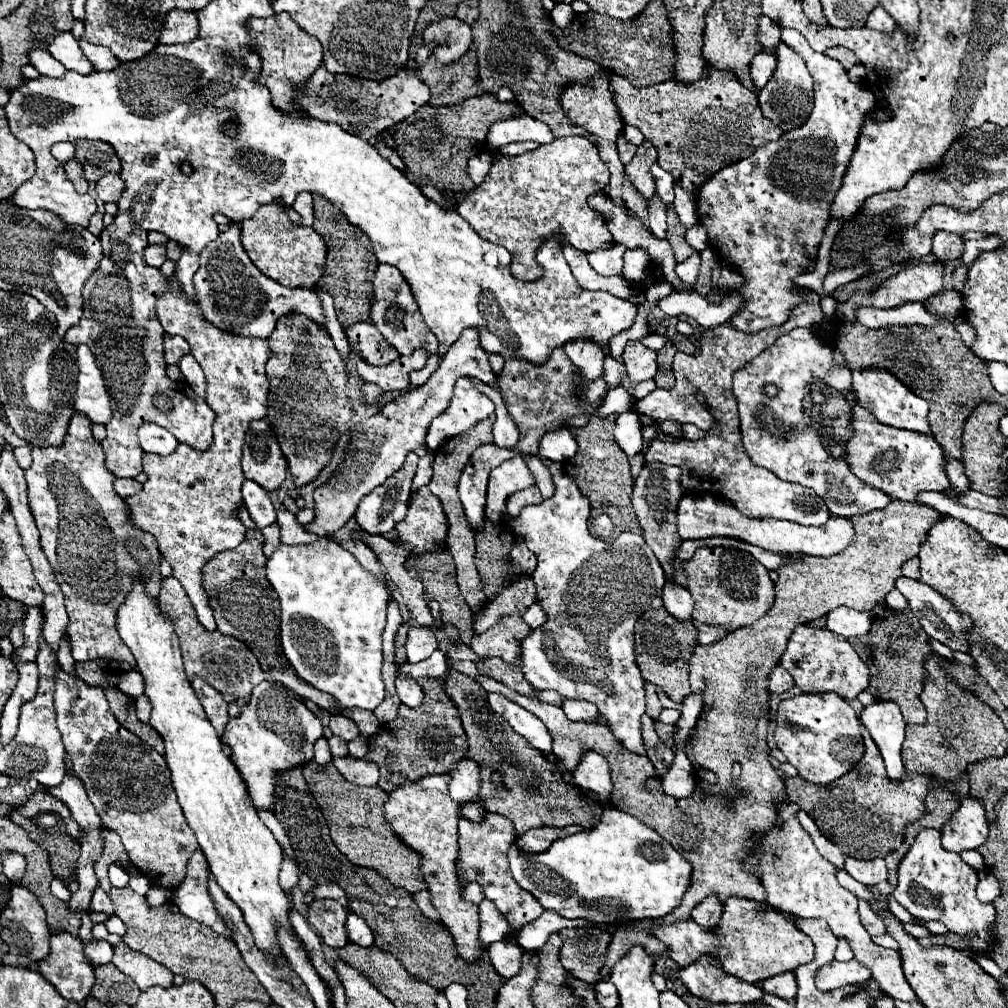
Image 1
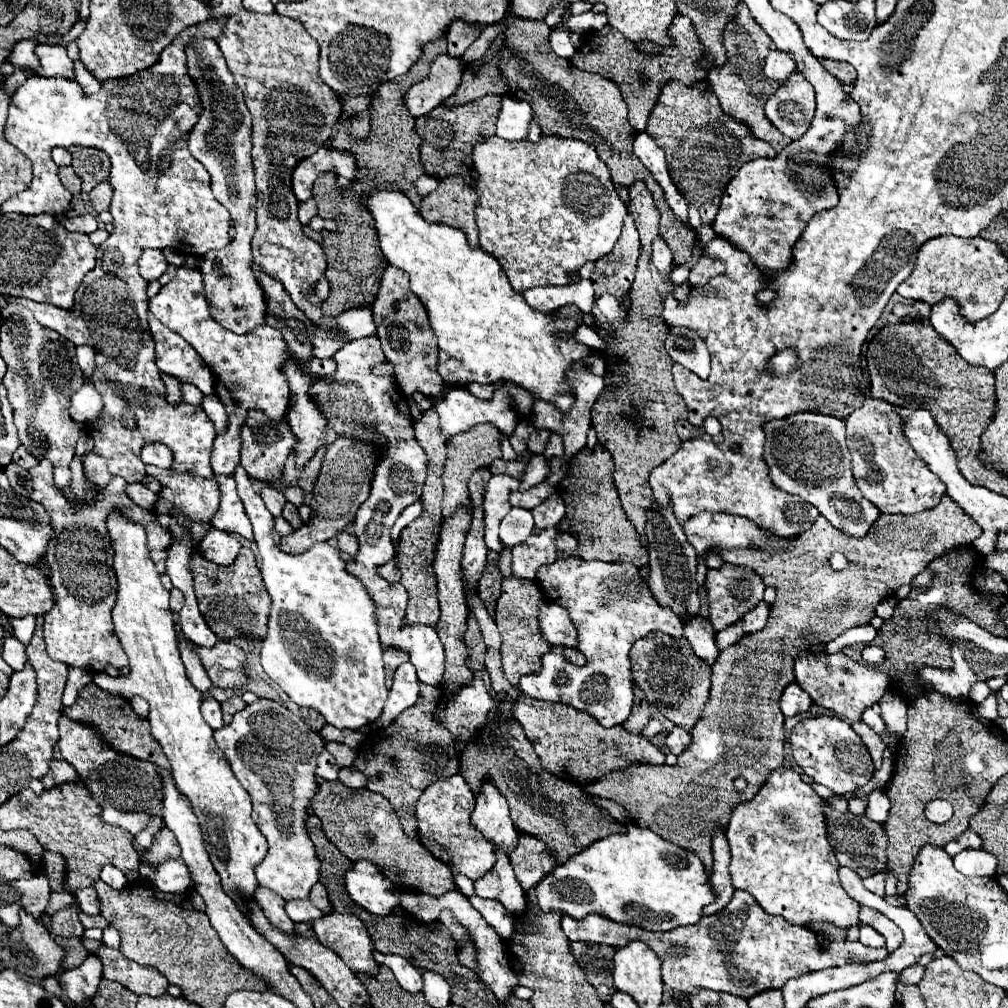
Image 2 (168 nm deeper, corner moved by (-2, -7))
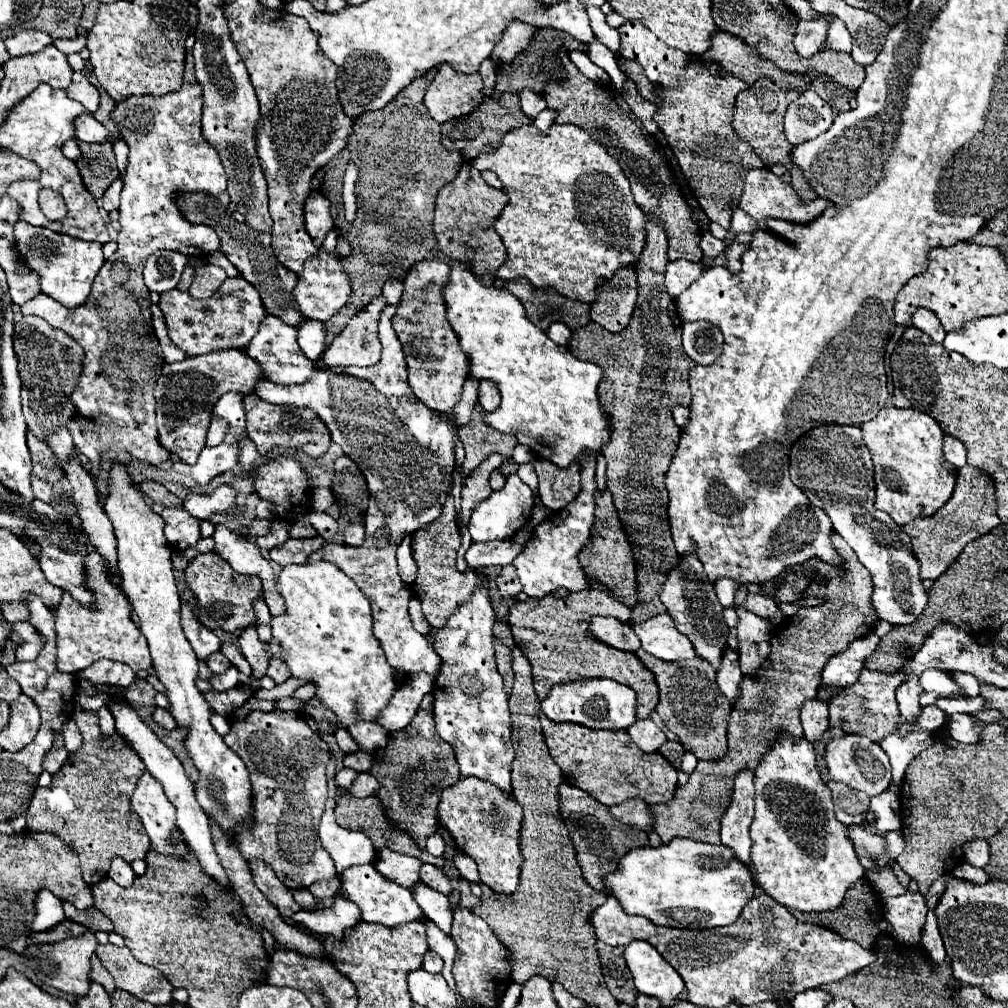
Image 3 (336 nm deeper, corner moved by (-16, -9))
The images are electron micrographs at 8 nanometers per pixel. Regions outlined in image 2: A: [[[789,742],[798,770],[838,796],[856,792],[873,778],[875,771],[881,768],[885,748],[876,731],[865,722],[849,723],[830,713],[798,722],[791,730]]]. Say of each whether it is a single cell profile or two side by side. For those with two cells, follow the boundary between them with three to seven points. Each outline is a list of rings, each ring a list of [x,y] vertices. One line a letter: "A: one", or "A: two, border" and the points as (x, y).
A: two, border (851, 723), (850, 727), (863, 742), (875, 770)

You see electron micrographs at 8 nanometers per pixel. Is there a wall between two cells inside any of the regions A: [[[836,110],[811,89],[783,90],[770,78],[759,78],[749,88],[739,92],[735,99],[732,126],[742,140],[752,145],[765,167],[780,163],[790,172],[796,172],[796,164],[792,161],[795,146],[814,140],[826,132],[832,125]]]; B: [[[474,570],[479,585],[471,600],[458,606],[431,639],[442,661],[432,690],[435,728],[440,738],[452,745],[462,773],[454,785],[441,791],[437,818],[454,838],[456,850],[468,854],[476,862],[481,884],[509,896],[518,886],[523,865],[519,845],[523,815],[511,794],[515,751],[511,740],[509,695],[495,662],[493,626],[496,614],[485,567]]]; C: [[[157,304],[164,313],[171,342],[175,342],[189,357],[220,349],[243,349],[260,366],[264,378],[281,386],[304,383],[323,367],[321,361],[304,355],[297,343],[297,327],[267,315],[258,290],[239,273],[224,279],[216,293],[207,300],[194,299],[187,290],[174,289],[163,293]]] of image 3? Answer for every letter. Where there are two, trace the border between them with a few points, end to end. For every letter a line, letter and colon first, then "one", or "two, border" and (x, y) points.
A: two, border (801, 91), (787, 106), (782, 117), (783, 134), (795, 145)
B: two, border (462, 777), (464, 775), (475, 775), (493, 783), (506, 793), (510, 793)
C: two, border (266, 314), (258, 325), (257, 331), (243, 349)

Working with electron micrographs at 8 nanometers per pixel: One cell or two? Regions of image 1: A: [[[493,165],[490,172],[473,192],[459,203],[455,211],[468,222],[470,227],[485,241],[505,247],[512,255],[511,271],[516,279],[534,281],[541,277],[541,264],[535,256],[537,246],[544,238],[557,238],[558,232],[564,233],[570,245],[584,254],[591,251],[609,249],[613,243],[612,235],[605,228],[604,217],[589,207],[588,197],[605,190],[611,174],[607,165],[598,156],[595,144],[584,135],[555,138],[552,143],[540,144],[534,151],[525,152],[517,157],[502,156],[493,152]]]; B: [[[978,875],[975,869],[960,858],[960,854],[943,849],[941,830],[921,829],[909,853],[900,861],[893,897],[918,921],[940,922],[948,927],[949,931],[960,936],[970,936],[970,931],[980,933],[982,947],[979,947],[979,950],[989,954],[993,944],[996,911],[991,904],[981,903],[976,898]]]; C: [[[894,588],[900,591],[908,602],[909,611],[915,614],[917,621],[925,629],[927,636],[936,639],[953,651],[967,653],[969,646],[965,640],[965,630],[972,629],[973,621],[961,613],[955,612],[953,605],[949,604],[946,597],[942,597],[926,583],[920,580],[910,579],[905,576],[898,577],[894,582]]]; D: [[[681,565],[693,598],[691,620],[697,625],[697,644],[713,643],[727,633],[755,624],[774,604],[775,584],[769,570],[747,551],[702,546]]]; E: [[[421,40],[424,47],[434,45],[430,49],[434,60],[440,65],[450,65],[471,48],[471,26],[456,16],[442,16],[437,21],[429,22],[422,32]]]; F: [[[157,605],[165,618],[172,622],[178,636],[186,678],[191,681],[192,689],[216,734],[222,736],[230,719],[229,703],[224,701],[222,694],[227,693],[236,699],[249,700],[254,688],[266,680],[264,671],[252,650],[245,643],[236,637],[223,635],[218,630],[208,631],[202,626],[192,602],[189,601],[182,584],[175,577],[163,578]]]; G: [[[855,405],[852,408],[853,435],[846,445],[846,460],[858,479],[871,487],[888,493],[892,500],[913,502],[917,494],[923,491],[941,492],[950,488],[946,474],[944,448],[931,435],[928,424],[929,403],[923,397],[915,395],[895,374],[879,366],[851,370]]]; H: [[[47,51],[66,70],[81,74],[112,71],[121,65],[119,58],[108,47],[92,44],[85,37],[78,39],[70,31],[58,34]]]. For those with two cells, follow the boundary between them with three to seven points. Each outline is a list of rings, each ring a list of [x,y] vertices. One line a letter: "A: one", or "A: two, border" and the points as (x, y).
A: one
B: one
C: one
D: two, border (697, 625), (699, 623), (709, 624), (712, 627), (722, 628), (727, 632)
E: one
F: two, border (191, 681), (195, 677), (201, 677), (221, 694)
G: two, border (855, 403), (858, 403), (876, 419), (887, 425), (930, 434)
H: two, border (81, 39), (80, 48), (94, 66), (95, 71)

